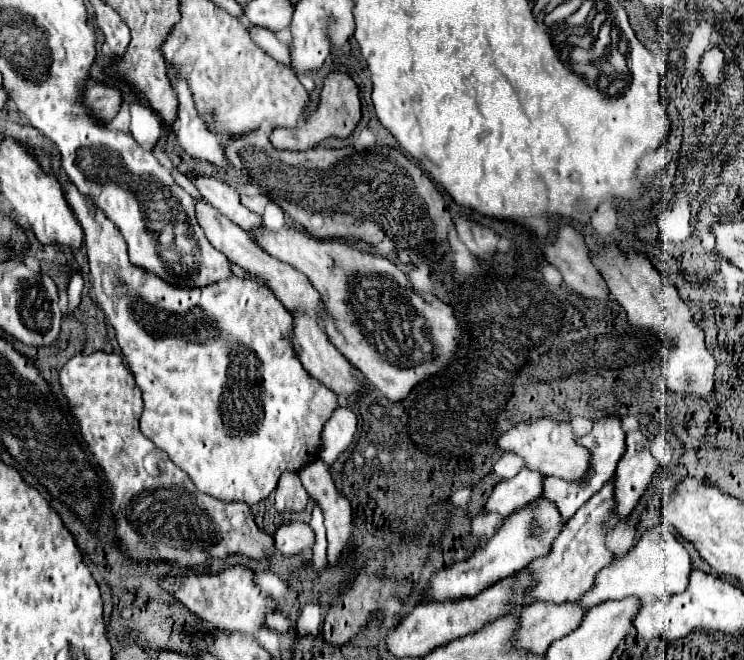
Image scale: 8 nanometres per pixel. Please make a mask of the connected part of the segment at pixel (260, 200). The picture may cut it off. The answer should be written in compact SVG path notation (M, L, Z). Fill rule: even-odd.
M259 195L251 198L247 196L241 197L241 203L245 207L248 207L248 209L250 209L251 211L258 213L259 215L262 215L269 201L270 199L265 195Z

